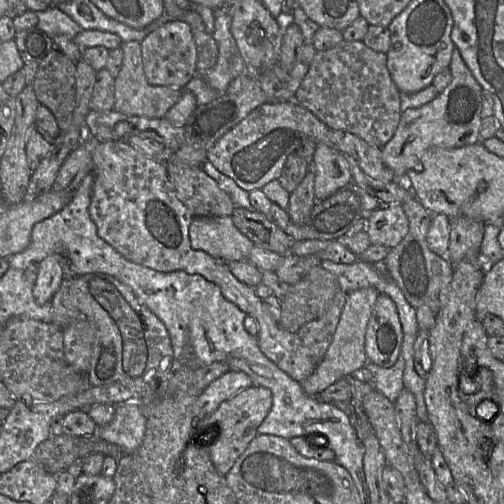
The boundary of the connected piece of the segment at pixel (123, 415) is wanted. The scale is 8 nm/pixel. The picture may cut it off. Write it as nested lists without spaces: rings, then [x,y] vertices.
[[[135,400],[114,405],[116,414],[113,421],[98,428],[97,435],[121,446],[126,454],[135,454],[145,435],[146,416]]]

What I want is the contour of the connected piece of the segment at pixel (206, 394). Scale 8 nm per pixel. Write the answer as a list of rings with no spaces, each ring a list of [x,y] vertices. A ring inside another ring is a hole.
[[[229,370],[210,383],[195,401],[195,414],[209,416],[222,402],[250,387],[252,380],[242,371]]]

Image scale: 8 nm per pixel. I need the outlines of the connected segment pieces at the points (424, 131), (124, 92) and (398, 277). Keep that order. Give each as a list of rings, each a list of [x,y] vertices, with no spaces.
[[[454,49],[448,67],[451,82],[431,102],[407,109],[401,113],[398,127],[390,141],[381,148],[385,165],[395,174],[396,180],[409,171],[423,169],[422,157],[433,148],[454,149],[481,141],[483,88],[463,61],[460,52]]]
[[[139,41],[123,42],[121,48],[123,50],[123,63],[119,74],[115,77],[114,109],[128,115],[164,118],[181,98],[182,89],[156,85],[148,81],[143,68],[142,49]]]
[[[415,197],[405,200],[401,206],[409,220],[409,233],[400,244],[389,250],[384,268],[411,306],[417,309],[432,299],[439,299],[441,291],[452,281],[453,264],[433,252],[427,244],[427,234],[435,214],[427,210]]]

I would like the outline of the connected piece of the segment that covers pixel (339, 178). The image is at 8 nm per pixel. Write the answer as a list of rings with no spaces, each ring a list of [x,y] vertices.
[[[317,144],[310,171],[313,171],[315,177],[314,192],[317,202],[330,197],[352,182],[351,170],[344,154],[325,144]]]

